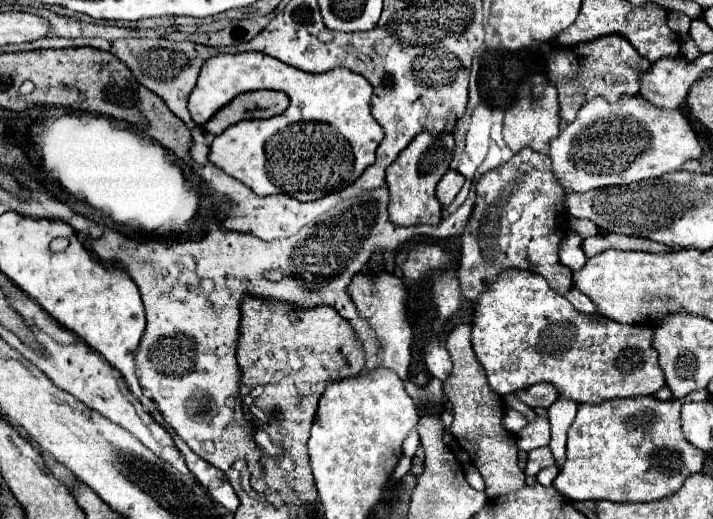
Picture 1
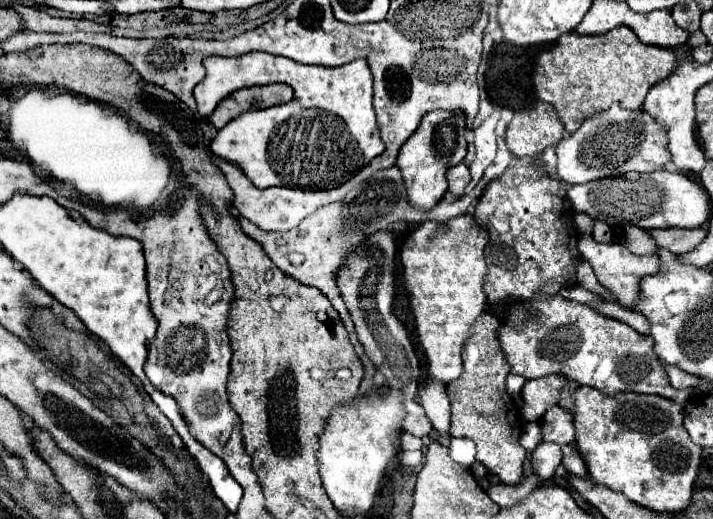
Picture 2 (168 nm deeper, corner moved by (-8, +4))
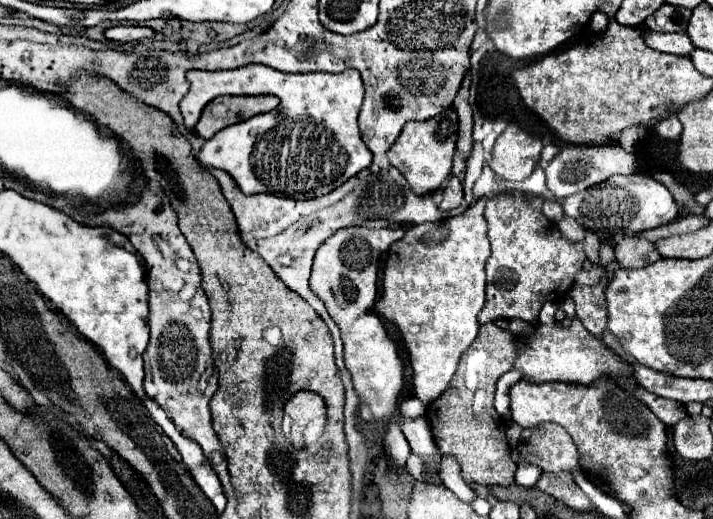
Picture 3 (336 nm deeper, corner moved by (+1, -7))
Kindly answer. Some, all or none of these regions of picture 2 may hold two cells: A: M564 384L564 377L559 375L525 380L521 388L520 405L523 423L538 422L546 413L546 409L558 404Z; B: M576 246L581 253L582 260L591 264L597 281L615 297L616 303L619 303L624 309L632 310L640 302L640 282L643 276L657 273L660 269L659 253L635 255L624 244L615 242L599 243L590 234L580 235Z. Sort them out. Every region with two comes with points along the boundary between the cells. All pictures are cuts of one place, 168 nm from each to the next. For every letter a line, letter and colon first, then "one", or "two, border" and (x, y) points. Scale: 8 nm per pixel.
A: one
B: one

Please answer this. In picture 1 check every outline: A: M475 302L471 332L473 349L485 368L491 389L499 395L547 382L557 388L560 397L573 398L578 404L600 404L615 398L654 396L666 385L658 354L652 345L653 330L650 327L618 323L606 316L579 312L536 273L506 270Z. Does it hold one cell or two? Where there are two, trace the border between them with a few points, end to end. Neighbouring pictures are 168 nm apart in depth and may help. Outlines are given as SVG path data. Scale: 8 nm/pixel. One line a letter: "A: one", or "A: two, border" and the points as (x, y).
A: one

